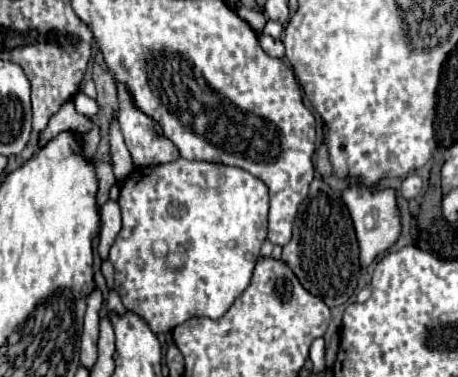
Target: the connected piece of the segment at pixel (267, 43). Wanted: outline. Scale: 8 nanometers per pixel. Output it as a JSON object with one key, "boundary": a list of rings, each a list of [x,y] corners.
{"boundary":[[[260,35],[260,45],[262,49],[272,55],[272,57],[284,57],[284,45],[280,39],[274,39],[270,35]]]}

